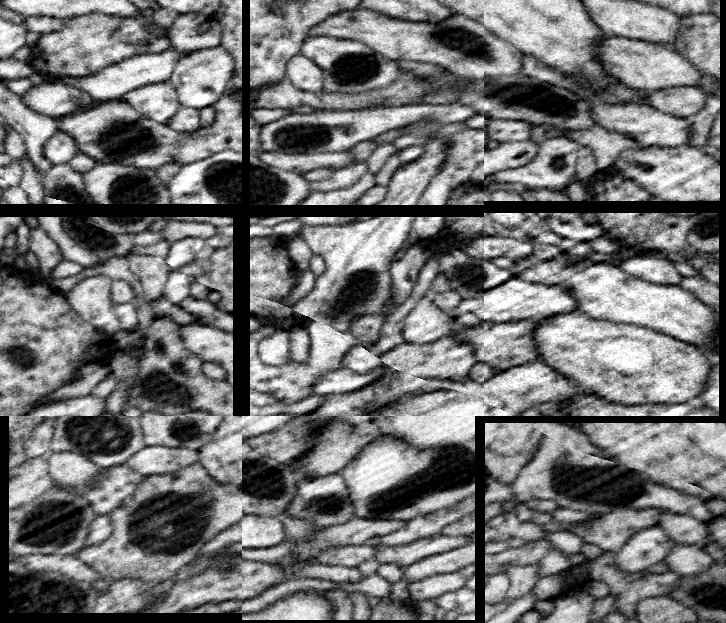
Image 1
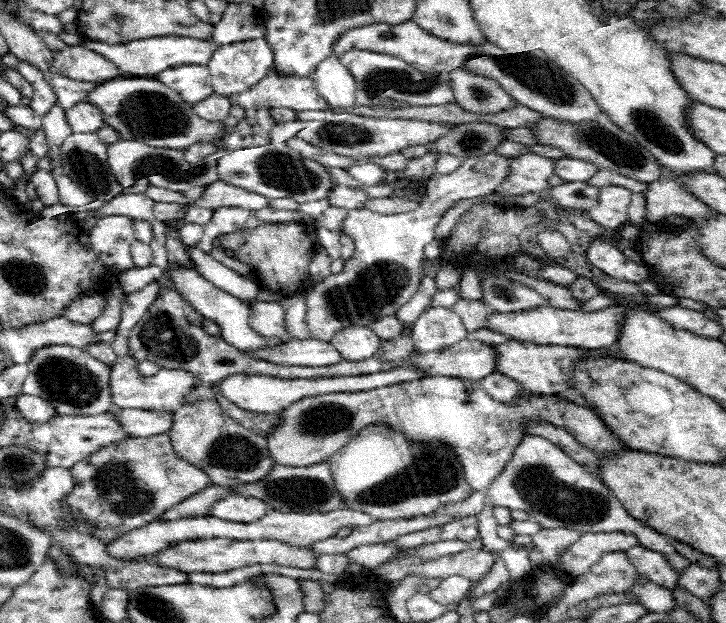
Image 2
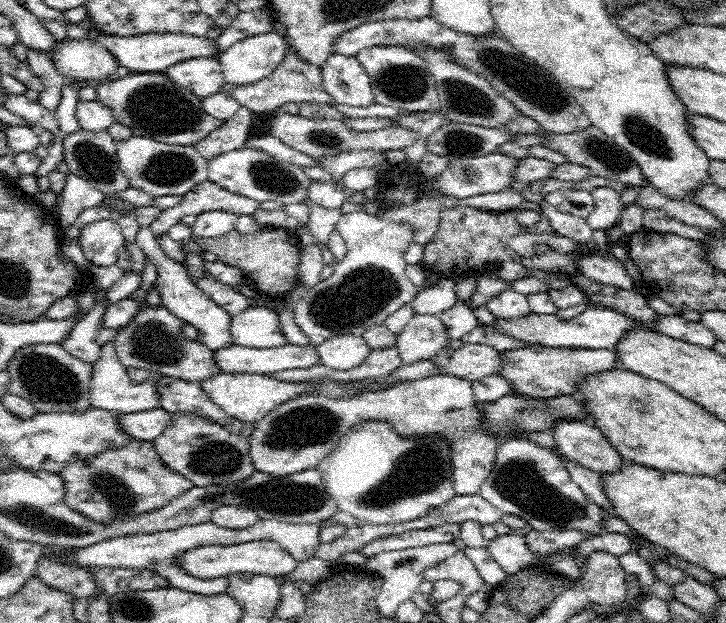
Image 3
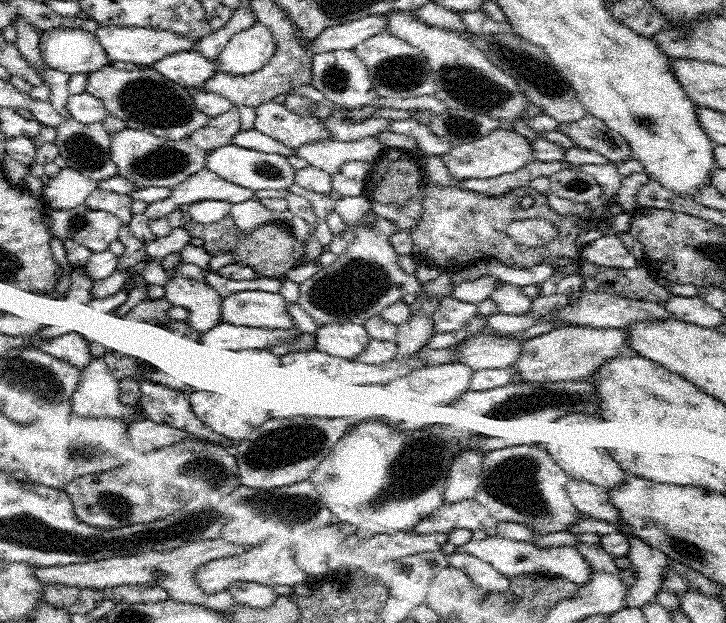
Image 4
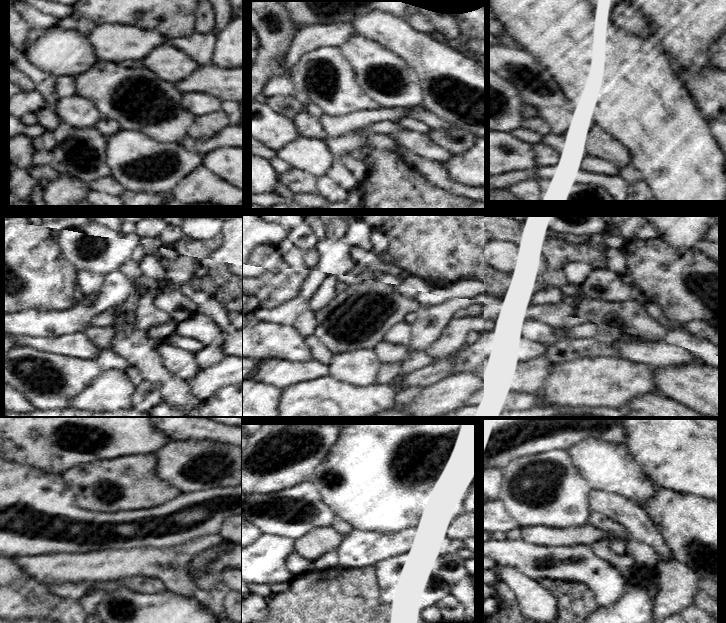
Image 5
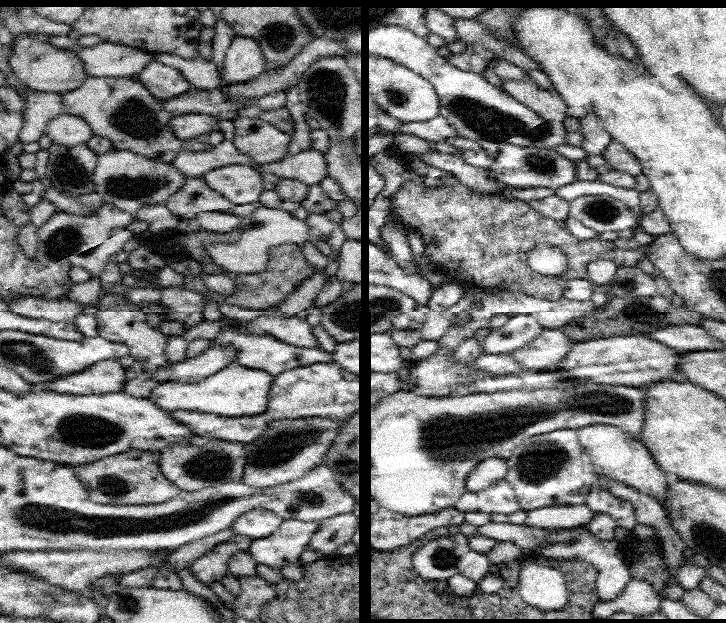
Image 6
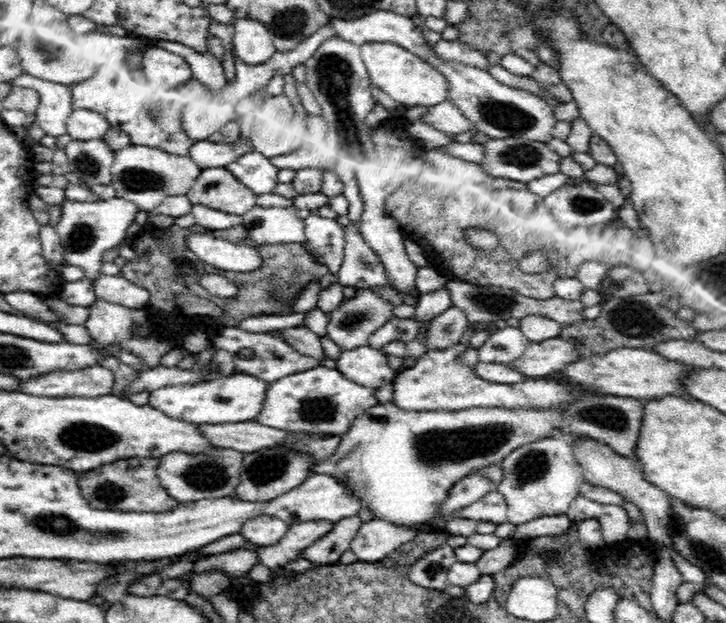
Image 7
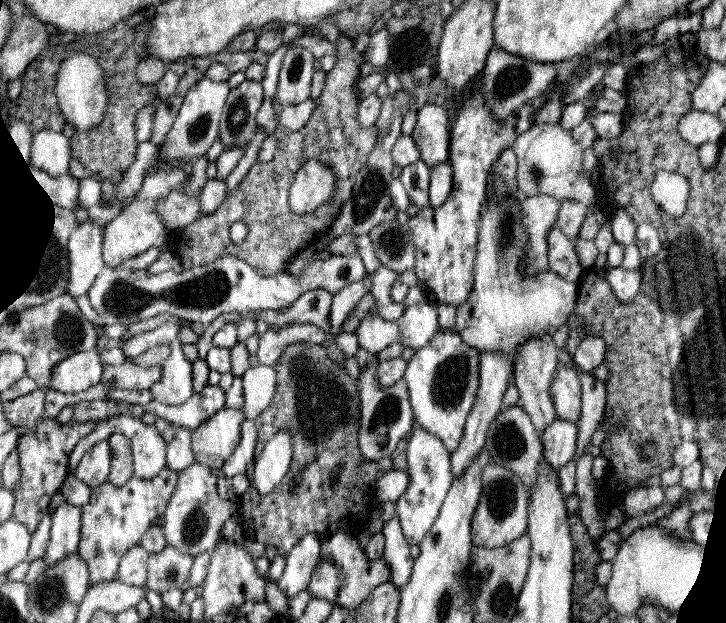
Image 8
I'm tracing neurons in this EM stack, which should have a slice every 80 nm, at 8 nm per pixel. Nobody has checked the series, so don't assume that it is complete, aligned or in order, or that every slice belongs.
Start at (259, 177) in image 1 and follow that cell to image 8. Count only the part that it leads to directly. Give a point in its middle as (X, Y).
(190, 414)

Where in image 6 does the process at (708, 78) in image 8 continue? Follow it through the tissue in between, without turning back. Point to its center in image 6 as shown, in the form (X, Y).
(640, 599)

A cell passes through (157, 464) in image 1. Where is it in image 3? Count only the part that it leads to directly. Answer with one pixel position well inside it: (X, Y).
(147, 426)

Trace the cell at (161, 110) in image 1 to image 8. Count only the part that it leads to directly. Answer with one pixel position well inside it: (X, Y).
(93, 470)

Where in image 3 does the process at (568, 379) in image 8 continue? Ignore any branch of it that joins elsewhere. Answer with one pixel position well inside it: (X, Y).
(266, 557)

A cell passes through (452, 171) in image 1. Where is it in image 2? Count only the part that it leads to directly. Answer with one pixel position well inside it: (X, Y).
(529, 173)

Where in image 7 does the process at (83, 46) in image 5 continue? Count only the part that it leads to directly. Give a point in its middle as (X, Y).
(47, 51)

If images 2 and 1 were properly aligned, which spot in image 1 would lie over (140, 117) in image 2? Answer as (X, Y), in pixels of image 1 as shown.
(110, 141)

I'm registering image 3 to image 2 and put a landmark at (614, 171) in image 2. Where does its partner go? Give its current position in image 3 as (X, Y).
(601, 175)

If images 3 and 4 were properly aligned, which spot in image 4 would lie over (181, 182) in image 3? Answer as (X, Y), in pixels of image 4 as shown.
(177, 173)

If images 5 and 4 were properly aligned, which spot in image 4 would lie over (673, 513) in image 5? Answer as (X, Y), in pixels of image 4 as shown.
(651, 506)

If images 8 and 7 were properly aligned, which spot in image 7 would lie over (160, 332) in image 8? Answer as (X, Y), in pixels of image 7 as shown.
(305, 113)

